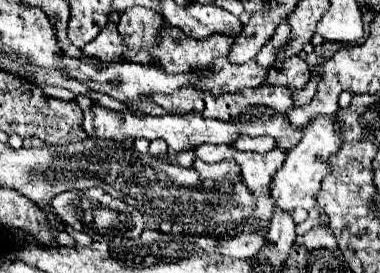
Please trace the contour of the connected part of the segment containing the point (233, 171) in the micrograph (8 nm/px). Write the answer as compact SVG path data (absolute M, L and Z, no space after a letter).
M195 159L193 167L199 171L201 179L213 179L213 181L239 181L241 169L235 161L221 161L221 163L205 163L201 159Z

